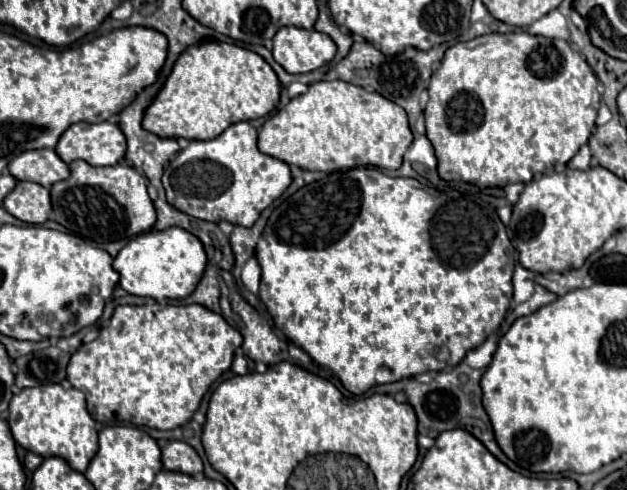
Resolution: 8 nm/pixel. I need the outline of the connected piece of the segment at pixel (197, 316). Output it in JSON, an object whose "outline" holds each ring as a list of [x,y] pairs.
{"outline":[[[121,305],[101,335],[81,345],[67,367],[71,385],[85,393],[87,409],[99,423],[133,423],[139,427],[175,429],[193,419],[203,395],[231,367],[243,337],[221,315],[201,305]]]}

